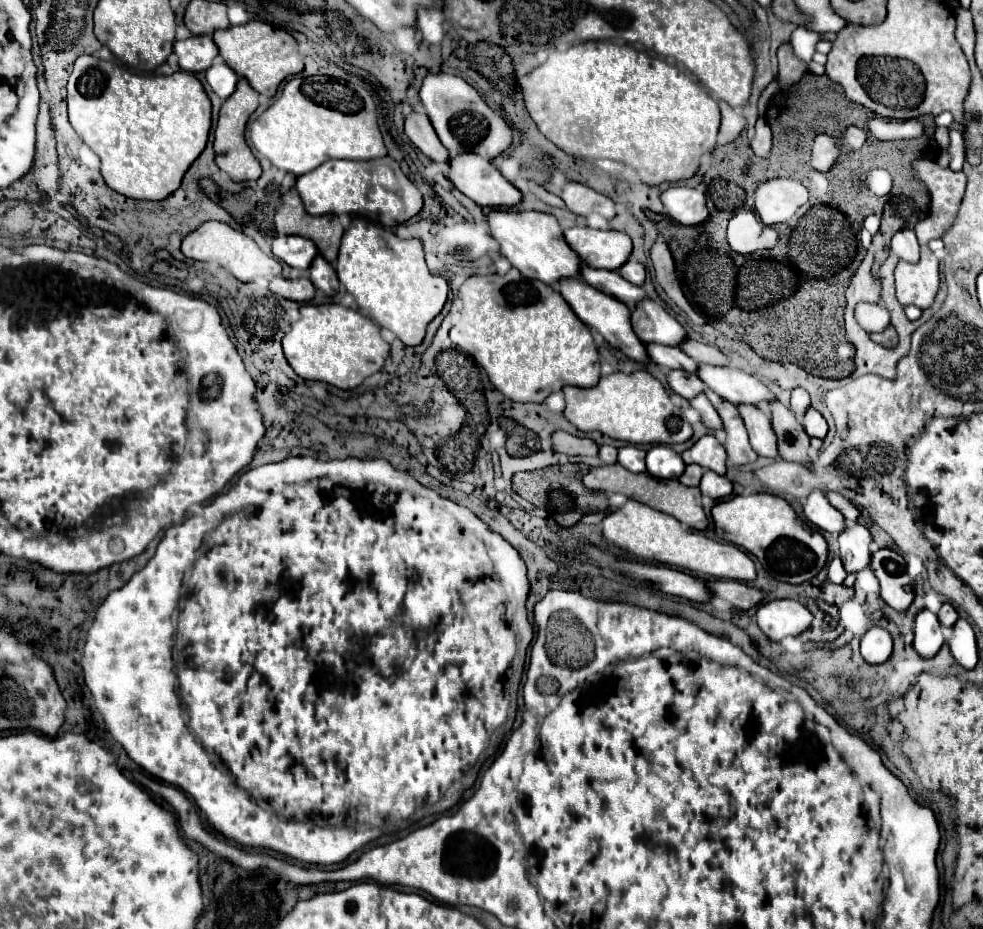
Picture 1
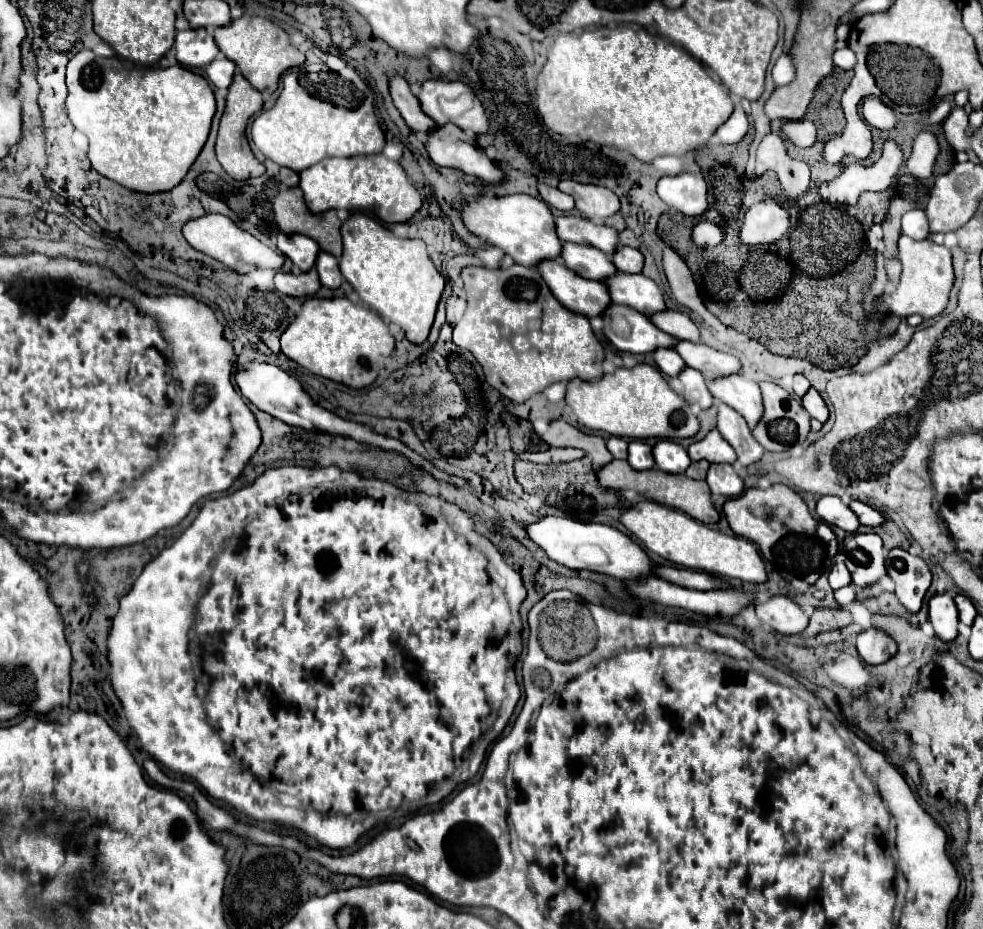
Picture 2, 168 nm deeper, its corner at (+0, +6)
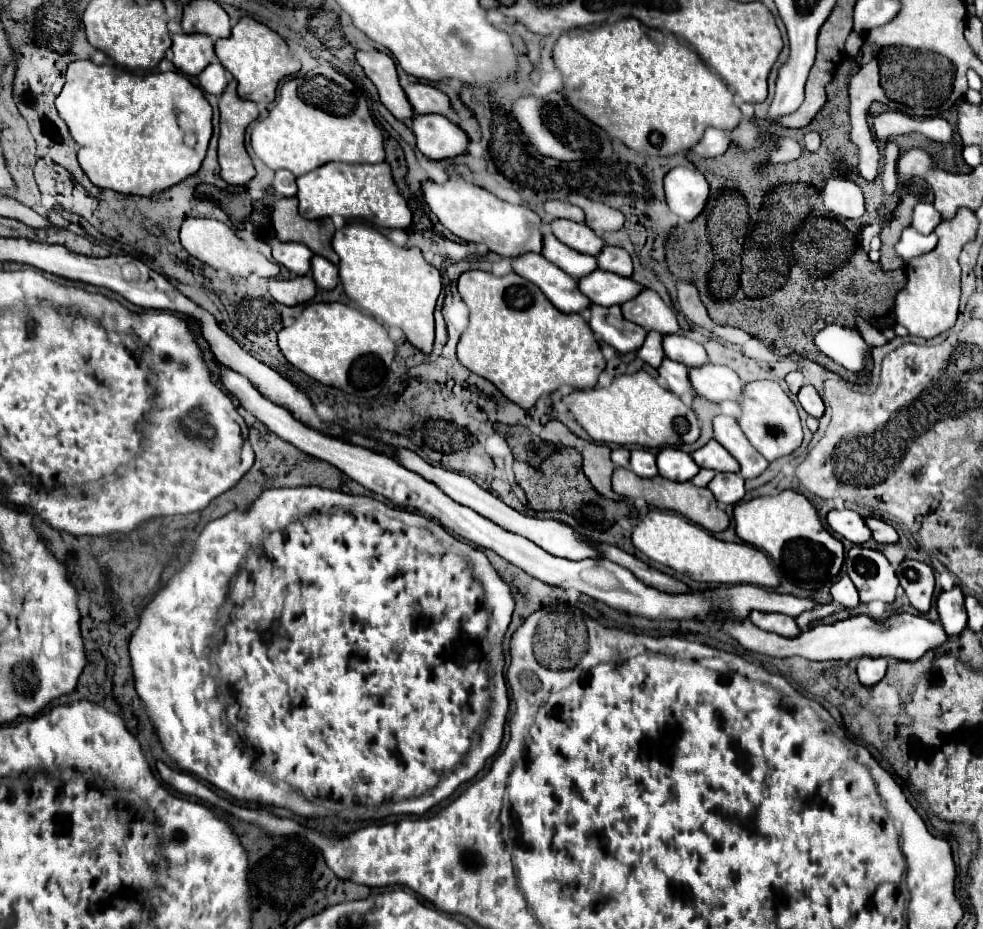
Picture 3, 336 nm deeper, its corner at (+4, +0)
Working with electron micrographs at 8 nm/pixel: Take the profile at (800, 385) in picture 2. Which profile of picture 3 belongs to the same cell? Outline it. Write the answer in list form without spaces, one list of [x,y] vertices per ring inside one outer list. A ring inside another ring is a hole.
[[[791,372],[791,374],[787,374],[785,382],[787,382],[787,386],[789,386],[791,394],[797,394],[797,392],[801,390],[801,386],[805,384],[805,382],[803,382],[803,374],[801,374],[801,372]]]

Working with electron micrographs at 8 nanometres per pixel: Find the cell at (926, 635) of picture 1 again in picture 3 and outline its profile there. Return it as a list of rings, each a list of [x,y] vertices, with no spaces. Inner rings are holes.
[[[959,586],[951,588],[949,592],[943,592],[937,598],[937,612],[943,630],[947,636],[959,636],[961,630],[967,626],[967,612],[963,608],[963,592]]]

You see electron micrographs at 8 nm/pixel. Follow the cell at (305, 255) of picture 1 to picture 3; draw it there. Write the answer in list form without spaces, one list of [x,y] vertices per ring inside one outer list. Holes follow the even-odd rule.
[[[277,242],[273,246],[273,258],[289,268],[297,276],[305,276],[311,270],[311,256],[313,252],[305,244],[295,242]]]

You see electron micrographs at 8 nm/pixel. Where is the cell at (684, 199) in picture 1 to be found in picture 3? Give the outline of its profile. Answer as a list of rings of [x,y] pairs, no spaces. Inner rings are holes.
[[[677,166],[665,176],[665,200],[671,212],[683,220],[693,220],[701,214],[709,196],[709,184],[695,168]]]

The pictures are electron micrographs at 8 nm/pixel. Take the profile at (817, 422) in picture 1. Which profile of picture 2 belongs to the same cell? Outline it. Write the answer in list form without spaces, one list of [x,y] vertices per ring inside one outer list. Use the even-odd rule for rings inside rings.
[[[809,388],[809,392],[803,396],[803,406],[805,406],[805,410],[809,412],[809,416],[817,418],[817,420],[823,422],[823,424],[827,422],[829,410],[827,410],[821,394],[819,394],[815,388]]]

